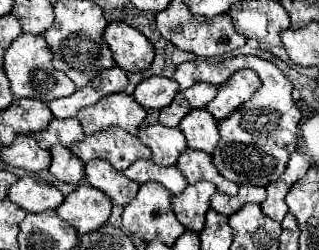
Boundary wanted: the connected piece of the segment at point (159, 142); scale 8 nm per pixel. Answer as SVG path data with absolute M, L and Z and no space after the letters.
M161 122L141 126L137 138L151 148L153 152L153 162L159 166L171 166L177 162L179 154L187 148L183 132L179 128L169 128L163 126Z

